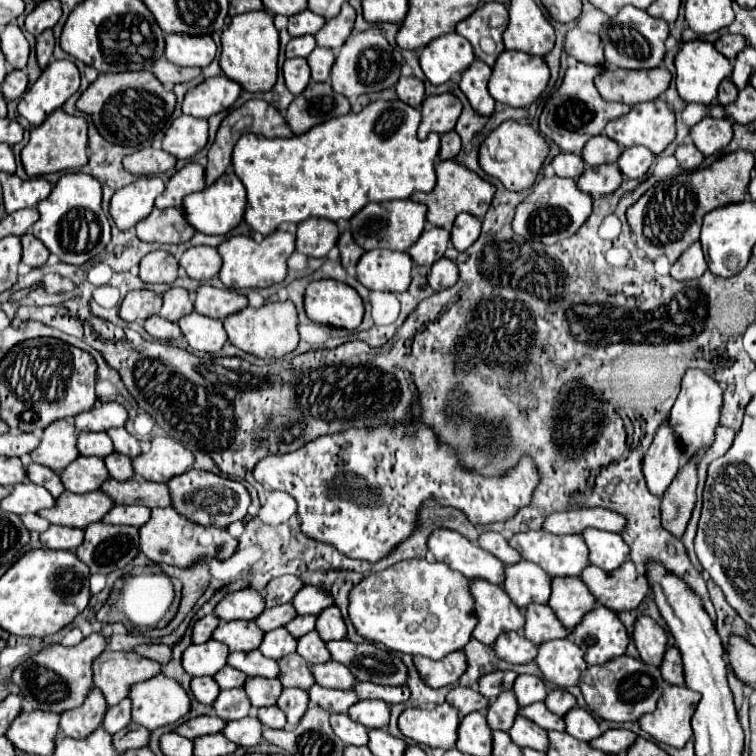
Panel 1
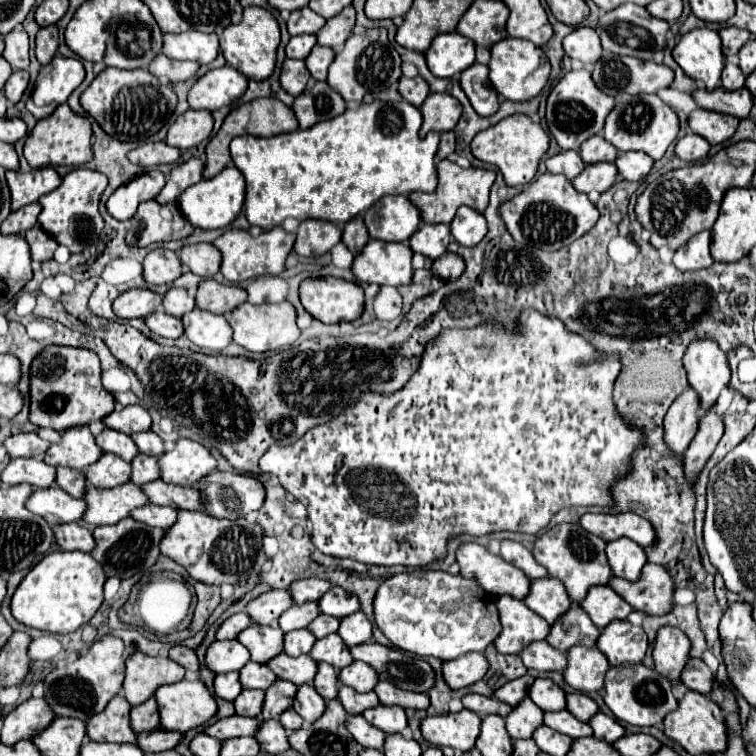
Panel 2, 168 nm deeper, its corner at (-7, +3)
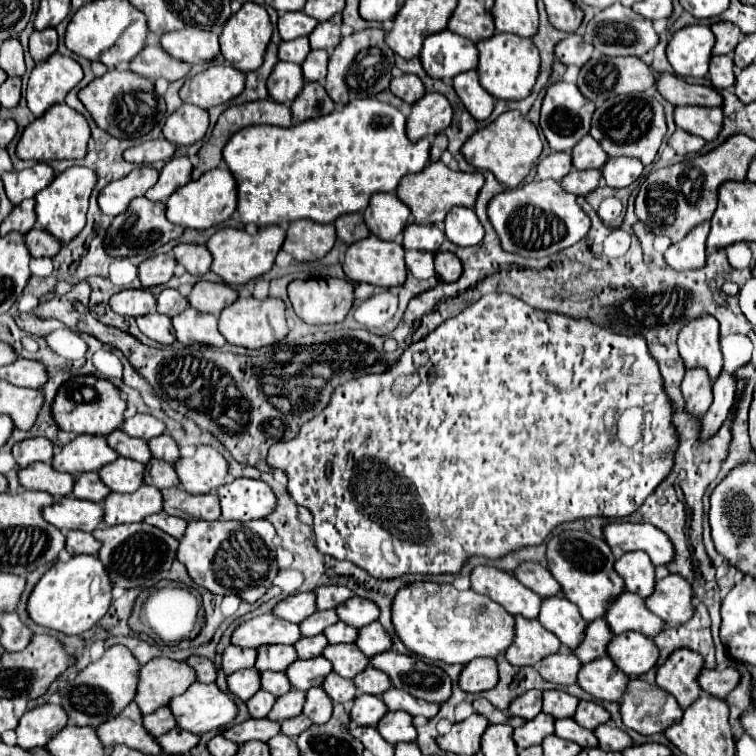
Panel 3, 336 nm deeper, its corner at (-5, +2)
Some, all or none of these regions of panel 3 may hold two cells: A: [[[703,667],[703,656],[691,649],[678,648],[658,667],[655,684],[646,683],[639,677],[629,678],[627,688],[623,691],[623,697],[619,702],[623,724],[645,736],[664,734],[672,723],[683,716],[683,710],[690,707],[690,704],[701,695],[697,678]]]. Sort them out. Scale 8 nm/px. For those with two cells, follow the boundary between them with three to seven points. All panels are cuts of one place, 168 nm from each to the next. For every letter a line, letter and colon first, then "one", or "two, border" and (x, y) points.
A: two, border (654, 684), (667, 691), (682, 710)

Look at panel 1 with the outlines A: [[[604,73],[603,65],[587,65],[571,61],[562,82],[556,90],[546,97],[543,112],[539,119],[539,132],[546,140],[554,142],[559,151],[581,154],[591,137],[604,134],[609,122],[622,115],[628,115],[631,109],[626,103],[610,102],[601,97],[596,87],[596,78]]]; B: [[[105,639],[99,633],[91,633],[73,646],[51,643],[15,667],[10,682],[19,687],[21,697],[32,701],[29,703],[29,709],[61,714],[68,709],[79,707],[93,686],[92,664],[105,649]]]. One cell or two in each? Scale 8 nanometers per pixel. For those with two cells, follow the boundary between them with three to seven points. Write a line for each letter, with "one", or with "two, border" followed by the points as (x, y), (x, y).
A: one
B: one

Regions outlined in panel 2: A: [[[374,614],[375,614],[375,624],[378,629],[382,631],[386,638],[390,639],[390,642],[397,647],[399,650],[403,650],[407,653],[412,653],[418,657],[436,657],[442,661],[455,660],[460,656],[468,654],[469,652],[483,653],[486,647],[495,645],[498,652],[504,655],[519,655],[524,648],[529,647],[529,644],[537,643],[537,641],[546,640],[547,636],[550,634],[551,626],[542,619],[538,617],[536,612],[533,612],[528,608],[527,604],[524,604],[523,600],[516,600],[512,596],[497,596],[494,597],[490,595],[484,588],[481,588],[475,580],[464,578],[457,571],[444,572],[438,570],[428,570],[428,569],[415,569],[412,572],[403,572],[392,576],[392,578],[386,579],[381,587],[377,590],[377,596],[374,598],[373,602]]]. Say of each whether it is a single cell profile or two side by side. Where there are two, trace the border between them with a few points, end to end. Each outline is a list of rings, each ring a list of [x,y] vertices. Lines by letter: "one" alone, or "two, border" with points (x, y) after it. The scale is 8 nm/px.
A: two, border (496, 597), (495, 605), (501, 623), (501, 631), (493, 644)

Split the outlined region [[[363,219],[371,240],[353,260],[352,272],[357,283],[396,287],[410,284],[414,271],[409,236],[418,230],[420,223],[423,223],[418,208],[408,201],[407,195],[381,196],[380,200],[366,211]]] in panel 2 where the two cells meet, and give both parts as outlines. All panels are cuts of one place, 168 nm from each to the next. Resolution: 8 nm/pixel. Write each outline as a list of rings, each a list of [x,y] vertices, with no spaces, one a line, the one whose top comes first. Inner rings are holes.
[[[407,195],[381,196],[380,200],[366,211],[363,219],[371,239],[382,242],[407,243],[409,236],[418,230],[420,223],[423,223],[418,208],[408,201]]]
[[[371,239],[354,257],[352,272],[357,283],[378,286],[405,286],[414,275],[413,250],[409,243]]]

